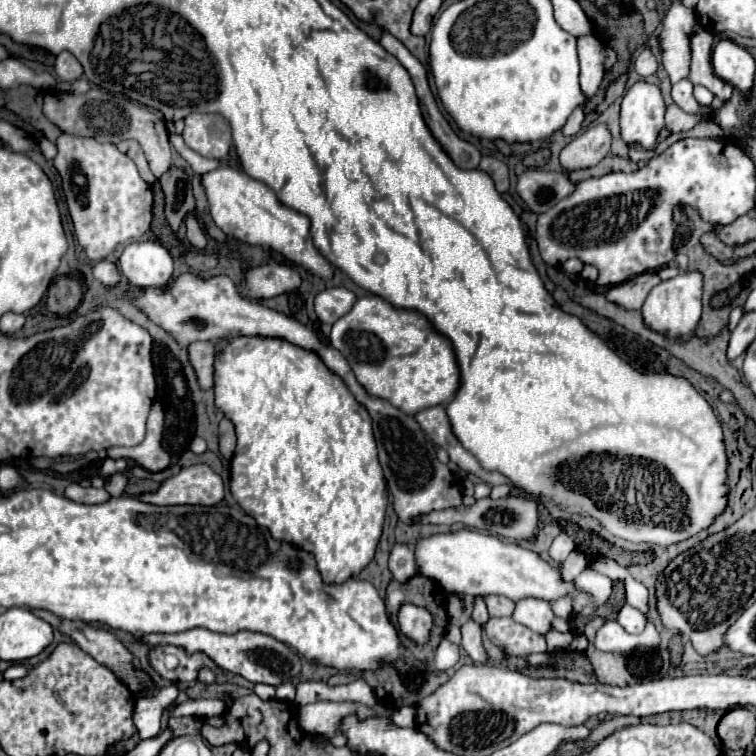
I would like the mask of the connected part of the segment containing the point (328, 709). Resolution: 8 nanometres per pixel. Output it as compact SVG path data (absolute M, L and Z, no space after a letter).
M319 701L319 703L299 707L297 721L299 721L303 733L309 733L309 735L337 735L339 733L339 721L347 713L357 713L363 719L371 713L391 715L391 709L385 709L383 705L365 707L365 705L359 705L359 703Z

